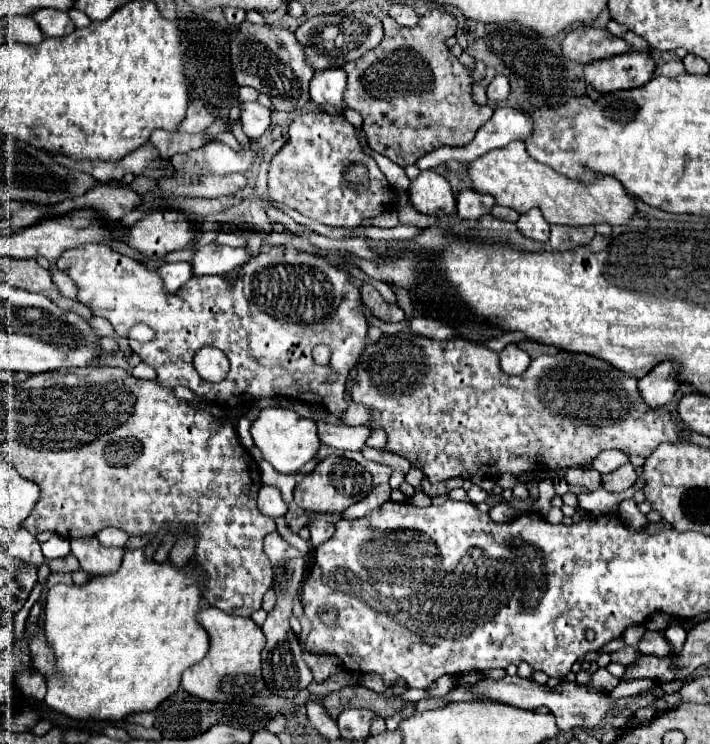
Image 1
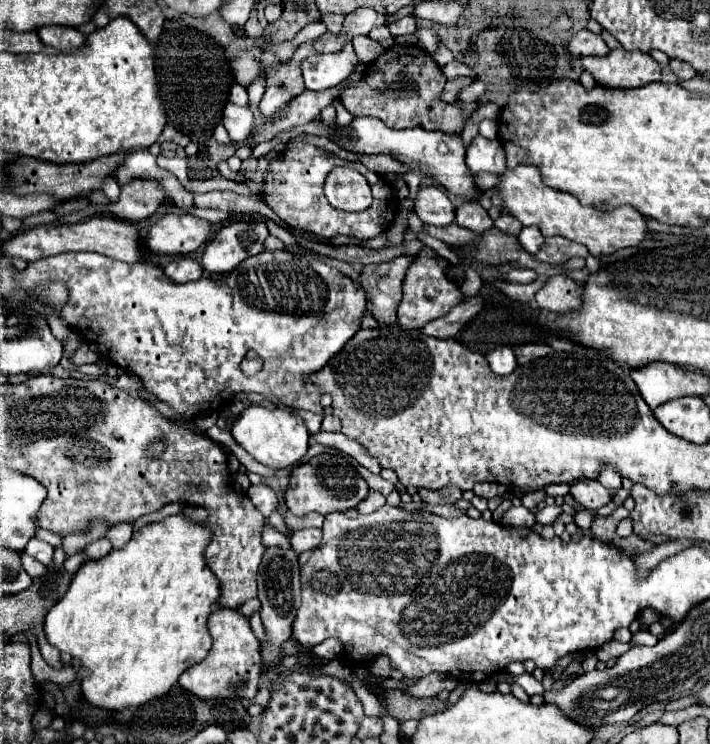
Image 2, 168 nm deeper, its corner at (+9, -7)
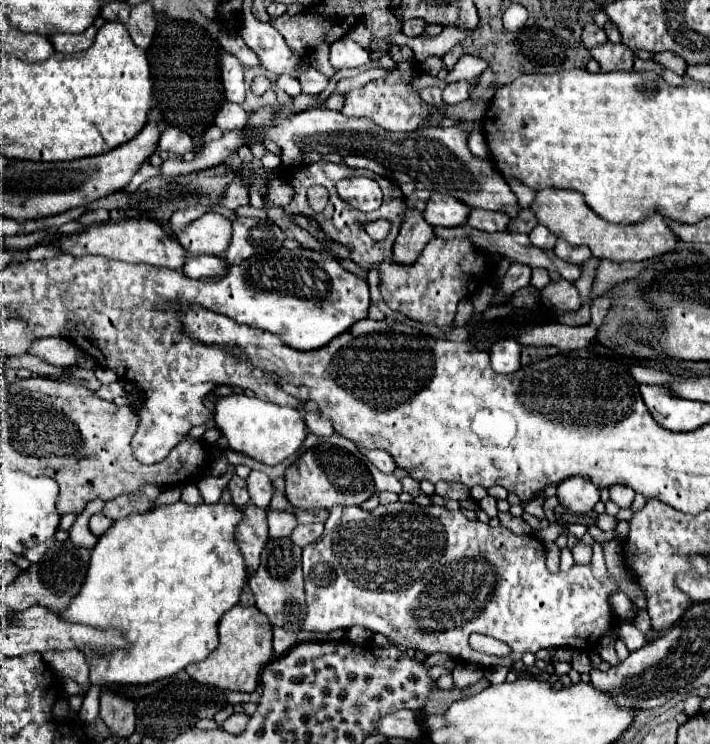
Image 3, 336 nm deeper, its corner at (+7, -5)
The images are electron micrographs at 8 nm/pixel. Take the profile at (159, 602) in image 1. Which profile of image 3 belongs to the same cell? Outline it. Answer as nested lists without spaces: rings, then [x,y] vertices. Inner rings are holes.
[[[175,502],[175,504],[169,504],[169,506],[159,506],[159,508],[155,508],[147,514],[131,514],[131,516],[125,516],[125,518],[119,518],[119,520],[113,522],[109,532],[99,538],[97,546],[91,552],[89,568],[87,568],[87,574],[85,574],[85,580],[81,584],[79,594],[59,614],[65,622],[71,622],[71,624],[83,624],[83,626],[91,626],[91,628],[97,628],[97,630],[117,630],[127,640],[125,646],[113,650],[111,654],[99,654],[93,648],[83,648],[81,650],[87,658],[87,664],[89,664],[91,684],[99,684],[99,686],[111,686],[111,684],[115,684],[115,686],[143,686],[143,684],[153,684],[153,682],[159,682],[163,678],[171,678],[173,674],[181,672],[187,664],[205,660],[217,648],[217,644],[219,644],[219,636],[217,636],[219,618],[239,602],[239,594],[241,594],[243,586],[247,584],[247,572],[245,572],[243,556],[241,556],[241,552],[235,544],[235,538],[233,538],[233,532],[235,532],[235,526],[239,524],[239,520],[241,520],[241,508],[237,508],[235,504],[217,502],[217,504],[191,506],[191,504],[185,504],[185,502]]]

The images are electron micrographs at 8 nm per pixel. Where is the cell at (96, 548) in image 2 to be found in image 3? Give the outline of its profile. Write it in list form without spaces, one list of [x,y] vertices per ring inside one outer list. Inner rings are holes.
[[[101,512],[99,514],[95,514],[91,520],[89,520],[89,528],[91,528],[91,532],[99,538],[99,536],[103,536],[109,528],[111,528],[111,520],[107,518],[107,516],[103,516]]]

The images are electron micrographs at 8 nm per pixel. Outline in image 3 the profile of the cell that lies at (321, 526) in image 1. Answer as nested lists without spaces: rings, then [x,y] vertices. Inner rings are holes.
[[[297,524],[297,528],[291,534],[293,544],[305,548],[313,540],[317,540],[323,534],[323,524]]]

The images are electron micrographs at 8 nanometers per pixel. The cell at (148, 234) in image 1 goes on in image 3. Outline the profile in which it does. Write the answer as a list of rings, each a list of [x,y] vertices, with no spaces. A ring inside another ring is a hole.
[[[215,212],[203,214],[201,218],[193,220],[181,232],[175,234],[177,242],[189,254],[215,254],[221,256],[229,246],[231,236],[231,222]]]

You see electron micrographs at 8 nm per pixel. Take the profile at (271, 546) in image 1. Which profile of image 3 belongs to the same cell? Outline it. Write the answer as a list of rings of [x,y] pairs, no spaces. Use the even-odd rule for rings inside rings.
[[[269,510],[267,520],[269,520],[269,536],[271,538],[289,538],[293,528],[297,526],[297,520],[291,512]]]

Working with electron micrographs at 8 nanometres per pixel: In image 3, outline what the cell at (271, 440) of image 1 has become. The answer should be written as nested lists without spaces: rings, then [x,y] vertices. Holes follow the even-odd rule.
[[[231,394],[221,398],[215,406],[215,424],[227,438],[231,450],[271,466],[281,464],[285,458],[293,456],[303,446],[307,436],[305,420],[295,408],[263,402],[249,394]]]

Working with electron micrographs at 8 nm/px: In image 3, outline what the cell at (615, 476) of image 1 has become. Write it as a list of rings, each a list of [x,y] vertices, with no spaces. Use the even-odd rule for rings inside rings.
[[[575,476],[557,486],[559,502],[573,514],[589,514],[601,498],[601,490],[587,478]]]

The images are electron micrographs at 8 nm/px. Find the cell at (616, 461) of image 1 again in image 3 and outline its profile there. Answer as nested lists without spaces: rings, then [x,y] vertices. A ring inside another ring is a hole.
[[[615,484],[613,488],[609,488],[609,494],[611,494],[611,500],[613,500],[619,508],[627,508],[627,506],[631,506],[633,496],[635,496],[633,488],[623,486],[623,484]]]

